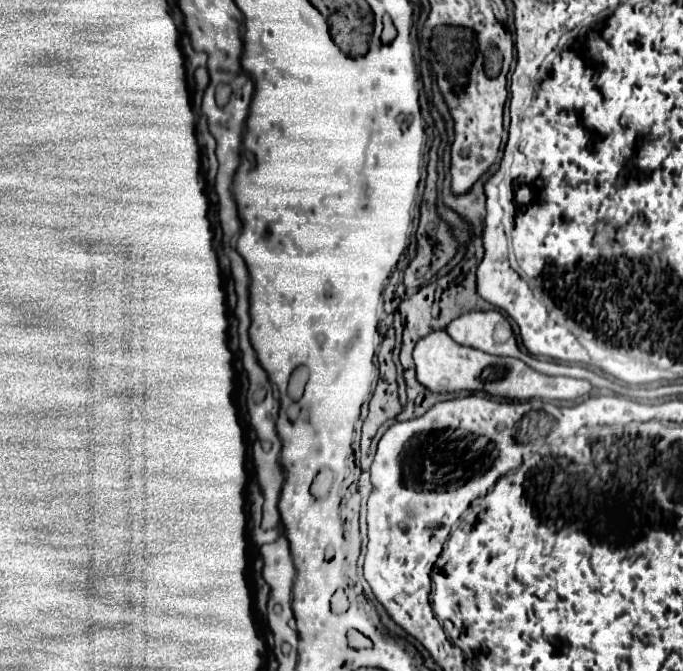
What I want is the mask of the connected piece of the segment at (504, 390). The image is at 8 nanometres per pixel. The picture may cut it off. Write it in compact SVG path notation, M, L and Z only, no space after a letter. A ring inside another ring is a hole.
M445 329L431 331L427 337L421 337L415 345L413 359L417 365L417 379L429 391L449 393L449 391L487 391L491 395L513 397L513 399L547 399L547 401L573 401L591 393L593 385L585 379L571 377L549 377L533 371L519 359L495 357L479 349L455 343Z

